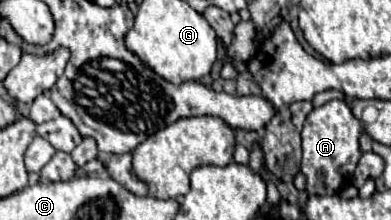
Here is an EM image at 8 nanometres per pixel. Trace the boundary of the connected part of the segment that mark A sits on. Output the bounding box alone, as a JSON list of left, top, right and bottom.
[301,99,361,195]

